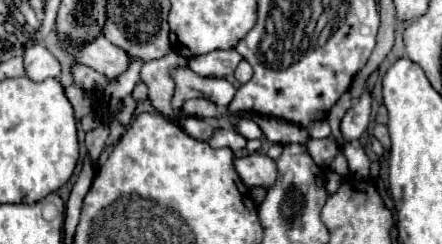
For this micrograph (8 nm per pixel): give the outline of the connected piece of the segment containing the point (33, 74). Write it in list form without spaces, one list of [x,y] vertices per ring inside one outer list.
[[[38,44],[30,46],[24,52],[24,68],[26,68],[26,76],[34,82],[60,76],[58,60],[44,46],[38,46]]]

